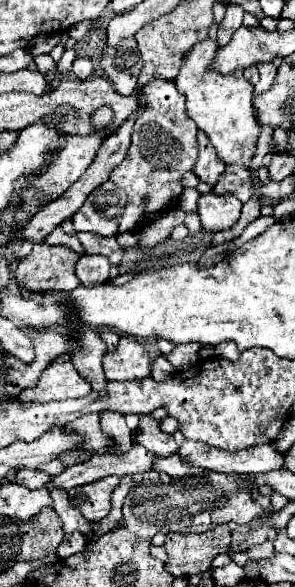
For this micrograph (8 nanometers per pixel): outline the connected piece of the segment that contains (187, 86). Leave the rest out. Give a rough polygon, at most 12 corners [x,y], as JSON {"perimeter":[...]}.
{"perimeter":[[205,38],[175,78],[227,166],[249,166],[259,124],[243,70],[211,70]]}

